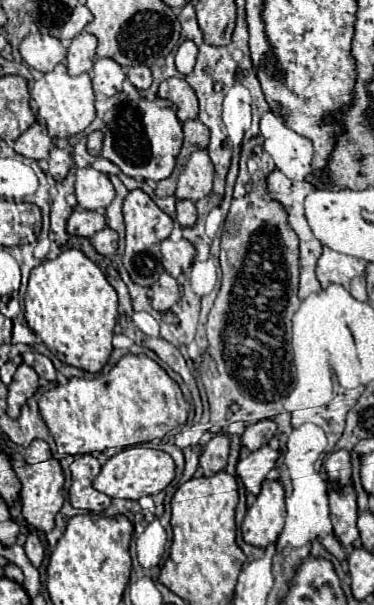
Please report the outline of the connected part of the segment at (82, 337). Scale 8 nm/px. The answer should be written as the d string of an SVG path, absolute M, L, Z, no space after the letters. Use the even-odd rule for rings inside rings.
M67 249L57 259L43 261L31 271L29 287L25 293L25 319L33 333L61 363L89 373L99 373L113 351L111 339L117 321L117 293L103 271L89 257L85 257L79 249Z

